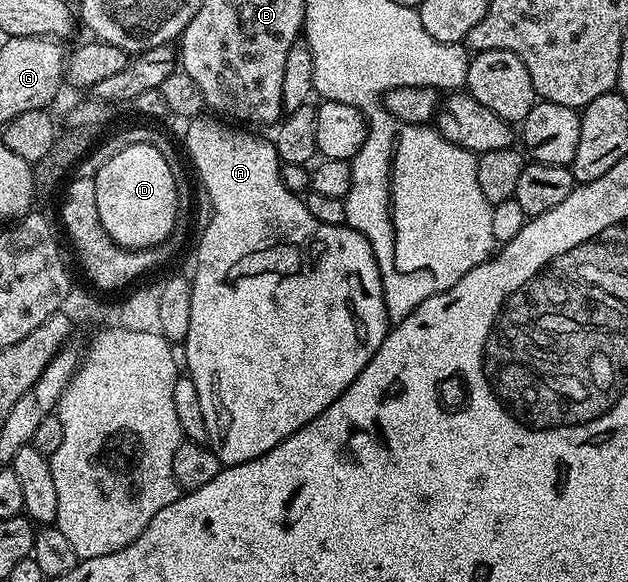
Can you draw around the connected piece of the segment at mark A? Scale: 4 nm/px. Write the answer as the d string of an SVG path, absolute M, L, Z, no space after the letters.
M200 115L200 116L197 116L197 117L193 117L193 118L190 118L190 120L188 120L188 121L187 121L187 122L186 122L186 125L187 125L187 153L188 153L188 154L187 154L187 153L186 153L186 156L187 156L187 157L188 157L188 158L189 158L189 161L190 161L190 157L189 157L189 156L191 156L191 161L192 161L192 163L193 163L193 164L195 164L195 169L196 169L196 171L197 171L197 172L199 172L199 181L200 181L200 183L201 183L201 184L203 184L203 189L204 189L204 191L205 191L205 192L207 192L207 197L208 197L208 199L209 199L209 200L211 200L211 218L209 218L209 219L208 219L208 221L207 221L207 226L205 226L205 227L204 227L204 229L203 229L203 234L201 234L201 235L200 235L200 237L199 237L199 250L197 250L197 251L196 251L196 253L195 253L195 257L196 257L196 261L195 261L195 277L194 277L194 276L192 276L192 277L191 277L191 278L190 278L190 282L191 282L191 310L190 310L190 311L189 311L189 331L188 331L188 332L187 332L187 340L186 340L186 342L185 342L185 348L187 348L187 369L186 369L186 365L185 365L185 373L186 373L186 376L188 376L188 377L191 377L191 378L192 378L192 379L193 379L193 383L194 383L194 385L195 385L195 386L197 386L197 395L198 395L198 396L199 396L199 397L200 397L200 398L201 398L201 411L202 411L202 412L203 412L203 413L204 413L204 414L205 414L205 427L206 427L206 428L207 428L207 440L208 440L208 442L209 442L209 448L211 448L211 450L213 450L213 451L214 451L214 453L215 453L215 454L216 454L216 455L217 455L217 459L218 459L218 460L219 460L219 463L220 463L220 466L223 466L223 467L226 467L226 466L228 466L228 465L240 465L240 464L241 464L241 463L249 463L249 462L250 462L250 461L252 461L252 460L253 460L253 459L257 459L257 458L258 458L258 457L260 457L260 456L261 456L261 455L265 455L265 451L273 451L273 447L277 447L277 443L281 443L281 442L282 442L282 441L284 441L284 440L285 440L285 439L289 439L289 435L293 435L293 434L294 434L294 433L295 433L295 432L296 432L296 431L298 431L298 429L300 429L300 428L301 428L301 427L305 427L305 423L309 423L309 422L310 422L310 421L312 421L312 420L313 420L313 419L317 419L317 415L321 415L321 411L325 411L325 407L329 407L329 403L333 403L333 402L334 402L334 401L336 401L336 400L337 400L337 398L339 398L339 396L341 396L341 394L343 394L343 392L345 392L345 391L346 391L346 390L347 390L347 388L348 388L348 387L349 387L349 383L353 383L353 379L357 379L357 375L361 375L361 371L362 371L362 370L363 370L363 368L364 368L364 367L365 367L365 363L369 363L369 359L373 359L373 355L374 355L374 354L375 354L375 352L376 352L376 351L377 351L377 347L381 347L381 343L382 343L382 342L383 342L383 340L384 340L384 339L385 339L385 335L386 335L386 334L387 334L387 330L388 330L388 328L389 328L389 318L388 318L388 315L387 315L387 308L386 308L386 307L385 307L385 295L384 295L384 294L383 294L383 284L382 284L382 283L381 283L381 271L380 271L380 270L379 270L379 268L378 268L378 267L377 267L377 259L376 259L376 258L375 258L375 256L374 256L374 255L373 255L373 247L369 247L369 243L368 243L368 242L367 242L367 240L366 240L366 239L365 239L365 235L361 235L361 234L360 234L360 233L358 233L358 231L357 231L357 230L356 230L356 229L353 229L353 228L351 228L351 226L350 226L350 225L348 225L348 224L346 224L346 223L344 223L344 224L342 224L342 225L330 225L330 224L329 224L329 223L321 223L321 222L320 222L320 221L319 221L319 220L318 220L318 219L313 219L313 215L309 215L309 207L308 207L308 206L307 206L307 202L306 202L306 200L304 200L304 198L303 198L303 197L302 197L302 196L300 196L300 194L297 194L297 193L290 193L290 192L289 192L289 190L288 190L288 189L287 189L287 188L286 188L286 187L285 187L285 183L284 183L284 182L283 182L283 180L282 180L282 179L281 179L281 171L280 171L280 170L279 170L279 167L280 167L280 164L281 164L281 162L280 162L280 160L279 160L279 156L278 156L278 155L277 155L277 151L276 151L276 150L275 150L275 143L274 143L274 140L271 140L271 139L268 139L268 138L267 138L267 141L266 141L266 139L265 139L265 138L263 138L263 137L254 137L254 135L253 135L253 134L251 134L251 133L246 133L246 131L247 131L247 132L251 132L251 131L248 131L248 130L247 130L247 129L246 129L246 128L243 128L243 127L232 127L232 126L231 126L231 125L230 125L230 124L227 124L227 123L224 123L224 122L223 122L223 121L222 121L222 120L219 120L219 119L216 119L216 118L215 118L215 117L214 117L214 116L211 116L211 117L212 117L212 118L211 118L211 117L207 117L207 116L211 116L211 115Z

